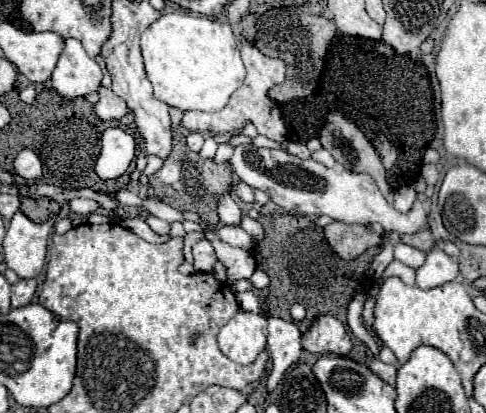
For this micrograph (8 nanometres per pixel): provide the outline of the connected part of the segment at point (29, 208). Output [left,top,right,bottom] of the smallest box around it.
[21,198,61,224]

